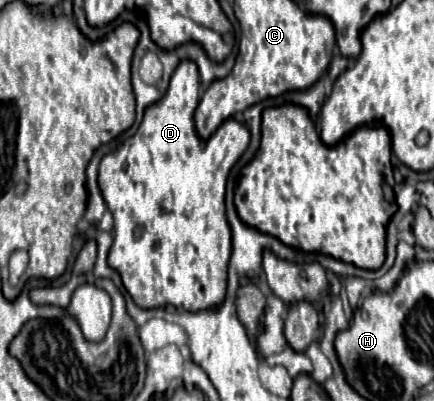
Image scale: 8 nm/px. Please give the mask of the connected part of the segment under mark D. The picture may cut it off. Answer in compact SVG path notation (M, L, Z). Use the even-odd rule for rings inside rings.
M182 59L164 97L144 111L138 131L100 161L98 185L106 207L114 215L114 243L108 253L108 265L120 273L126 291L136 305L144 305L144 309L182 305L188 311L200 311L220 305L226 293L226 265L232 247L232 229L226 219L224 191L232 165L250 143L250 131L244 123L228 119L218 131L202 141L194 129L198 89L200 73L196 63Z

